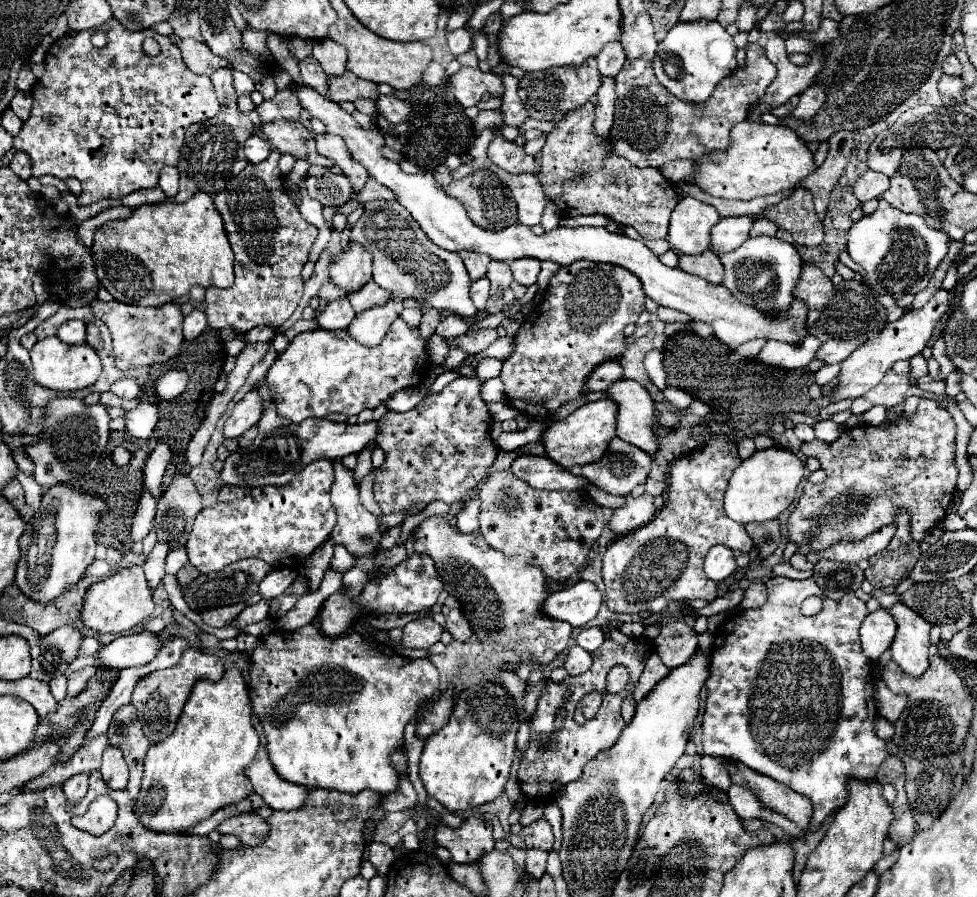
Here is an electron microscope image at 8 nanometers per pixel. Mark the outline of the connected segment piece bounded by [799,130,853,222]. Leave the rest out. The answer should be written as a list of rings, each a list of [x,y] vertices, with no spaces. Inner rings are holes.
[[[841,130],[829,138],[829,154],[825,162],[807,178],[803,184],[815,196],[815,212],[817,218],[823,222],[827,214],[827,204],[833,188],[839,184],[839,178],[845,174],[847,162],[853,152],[853,132]]]

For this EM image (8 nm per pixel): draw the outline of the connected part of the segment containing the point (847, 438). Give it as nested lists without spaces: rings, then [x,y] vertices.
[[[921,398],[917,412],[911,418],[899,414],[893,420],[885,420],[879,426],[861,424],[843,434],[835,442],[803,442],[801,452],[807,456],[815,456],[821,462],[821,468],[827,472],[825,482],[811,484],[805,482],[803,494],[789,516],[787,522],[787,540],[797,544],[797,554],[807,556],[807,552],[821,552],[829,550],[841,542],[857,542],[865,536],[877,532],[887,524],[895,524],[895,516],[903,510],[909,514],[911,524],[911,538],[921,542],[925,532],[933,530],[947,514],[947,508],[953,500],[955,484],[959,478],[959,470],[955,464],[956,425],[951,414],[939,408],[933,400]]]

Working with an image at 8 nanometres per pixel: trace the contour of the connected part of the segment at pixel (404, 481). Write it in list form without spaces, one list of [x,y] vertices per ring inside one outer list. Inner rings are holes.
[[[461,376],[439,394],[427,394],[413,410],[403,414],[389,410],[377,420],[377,446],[387,456],[375,478],[375,500],[383,514],[405,514],[415,504],[427,506],[435,500],[447,504],[471,500],[469,492],[489,476],[497,458],[497,446],[489,436],[491,416],[479,390],[477,378]]]

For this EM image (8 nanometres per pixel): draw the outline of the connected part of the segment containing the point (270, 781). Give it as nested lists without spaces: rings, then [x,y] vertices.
[[[254,713],[251,715],[251,723],[259,733],[261,743],[259,752],[257,752],[255,760],[253,760],[253,764],[247,768],[247,776],[251,778],[253,790],[255,790],[255,792],[257,792],[257,794],[259,794],[259,796],[261,796],[273,810],[297,810],[297,808],[301,808],[303,802],[307,800],[311,788],[307,788],[307,786],[299,786],[299,784],[293,784],[293,782],[287,782],[287,780],[283,780],[283,778],[275,772],[275,768],[273,768],[269,756],[267,756],[266,738],[261,722]]]

